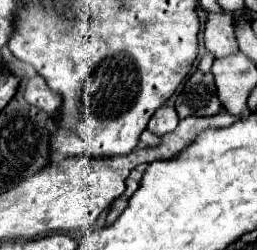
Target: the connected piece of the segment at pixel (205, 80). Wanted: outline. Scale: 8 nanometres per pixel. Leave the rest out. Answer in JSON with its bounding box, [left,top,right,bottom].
[176,71,222,119]

